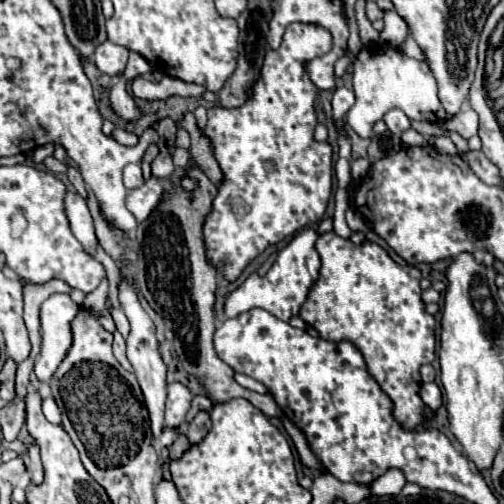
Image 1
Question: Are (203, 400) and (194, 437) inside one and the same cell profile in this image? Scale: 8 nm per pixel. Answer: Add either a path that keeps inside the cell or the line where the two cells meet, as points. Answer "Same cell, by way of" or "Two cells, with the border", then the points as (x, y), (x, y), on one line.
Two cells, with the border (189, 422), (191, 422), (201, 411), (209, 412)

